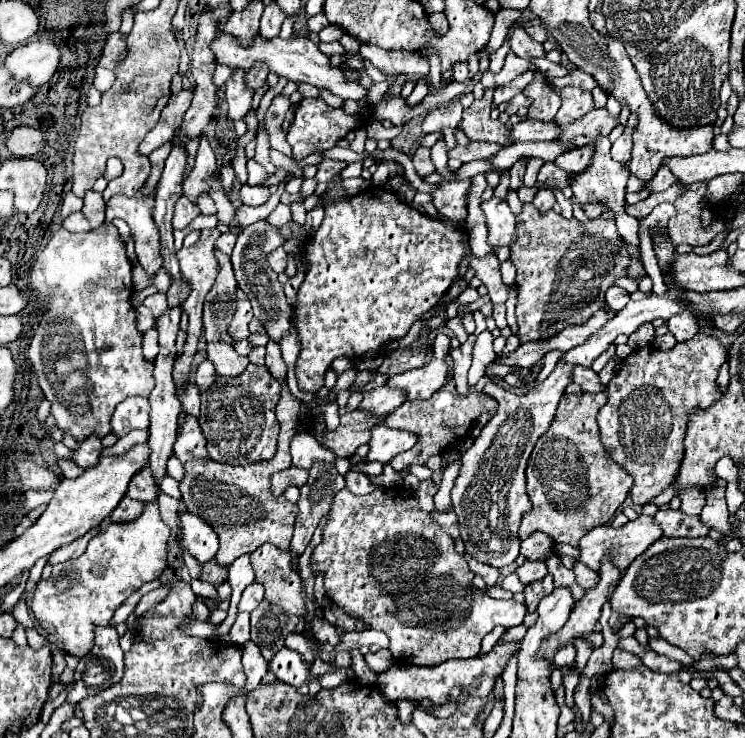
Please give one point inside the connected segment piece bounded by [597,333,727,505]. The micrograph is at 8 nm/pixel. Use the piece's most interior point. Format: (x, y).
(643, 424)

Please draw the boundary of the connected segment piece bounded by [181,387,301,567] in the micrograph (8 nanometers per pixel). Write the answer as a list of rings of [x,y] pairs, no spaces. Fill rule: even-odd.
[[[283,387],[277,405],[277,421],[281,425],[281,433],[279,433],[277,453],[269,461],[237,465],[237,467],[223,465],[211,459],[209,461],[193,459],[185,463],[185,479],[181,481],[185,509],[193,515],[199,515],[219,535],[221,547],[217,553],[217,563],[221,567],[229,567],[237,557],[245,553],[253,553],[263,543],[273,543],[275,547],[281,547],[281,551],[289,551],[293,525],[297,517],[297,505],[289,503],[285,497],[275,497],[271,493],[269,477],[275,471],[287,469],[291,465],[289,443],[297,433],[297,425],[301,419],[299,407],[301,401],[287,387]]]

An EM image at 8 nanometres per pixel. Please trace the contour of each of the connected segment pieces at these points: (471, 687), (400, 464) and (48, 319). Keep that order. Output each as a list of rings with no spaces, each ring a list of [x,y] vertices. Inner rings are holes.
[[[499,641],[491,653],[477,657],[477,659],[449,659],[437,667],[413,667],[409,663],[401,663],[397,661],[389,671],[379,673],[377,679],[377,687],[379,691],[389,699],[389,701],[401,701],[401,699],[411,699],[411,701],[421,701],[421,699],[429,699],[435,707],[443,707],[447,705],[447,701],[451,701],[451,689],[455,685],[463,687],[465,695],[477,695],[477,697],[487,697],[493,687],[495,681],[501,677],[503,669],[507,667],[507,661],[519,651],[521,641]]]
[[[453,381],[445,385],[445,389],[437,391],[429,401],[409,401],[409,403],[403,403],[401,407],[397,407],[387,419],[385,419],[385,425],[393,427],[393,429],[405,429],[405,431],[413,431],[419,435],[419,441],[417,445],[403,453],[401,457],[397,457],[393,461],[393,467],[397,471],[403,471],[407,465],[425,465],[427,457],[435,455],[435,453],[441,453],[445,451],[449,445],[453,445],[455,441],[459,441],[461,437],[465,437],[469,431],[471,431],[471,425],[475,425],[475,421],[479,419],[481,413],[495,413],[497,411],[497,403],[493,397],[481,393],[477,395],[475,389],[471,387],[471,393],[467,397],[461,397],[455,393],[455,385]]]
[[[113,225],[89,233],[69,233],[59,229],[37,255],[31,269],[31,287],[39,293],[49,293],[51,301],[41,317],[39,327],[27,349],[27,357],[33,363],[39,385],[51,401],[51,415],[61,431],[73,435],[77,443],[89,435],[105,437],[111,433],[111,415],[125,397],[147,397],[153,391],[153,365],[145,363],[141,353],[141,333],[135,327],[135,309],[131,305],[131,263],[125,253],[125,245],[119,241],[119,233]]]

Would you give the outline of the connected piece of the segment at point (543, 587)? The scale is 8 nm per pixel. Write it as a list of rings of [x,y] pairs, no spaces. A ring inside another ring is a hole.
[[[547,573],[547,575],[545,575],[541,581],[537,581],[537,583],[529,583],[529,585],[525,587],[527,611],[533,613],[533,611],[537,609],[537,603],[539,603],[545,595],[549,595],[553,589],[555,589],[555,585],[553,585],[553,575],[551,575],[551,573]]]

